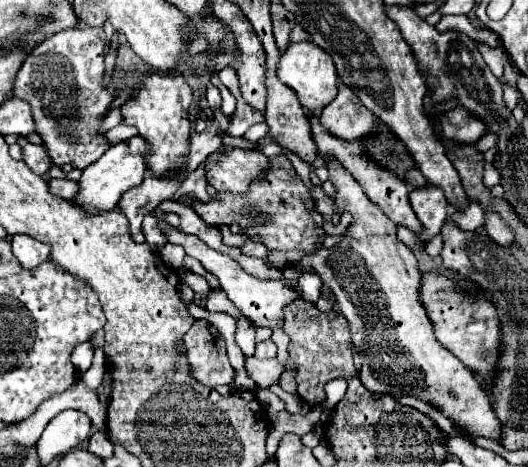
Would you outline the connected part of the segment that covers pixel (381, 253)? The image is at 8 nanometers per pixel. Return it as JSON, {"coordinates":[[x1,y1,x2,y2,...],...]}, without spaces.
{"coordinates":[[327,162,325,166,333,180,337,200,331,200,319,186,315,186,315,210,329,222,333,220,333,214,349,210,351,226,347,228,343,242,329,250,319,248,299,264,313,266,323,284,335,294,337,308,347,318,353,344,359,348,359,378,363,386,371,392,407,394,435,402,443,416,461,424,471,436,485,436,499,442,499,420,491,410,487,392,475,380,471,370,445,350,433,334,433,326,419,302,419,264,413,252,397,238,397,226,381,214,343,166,337,162]]}

